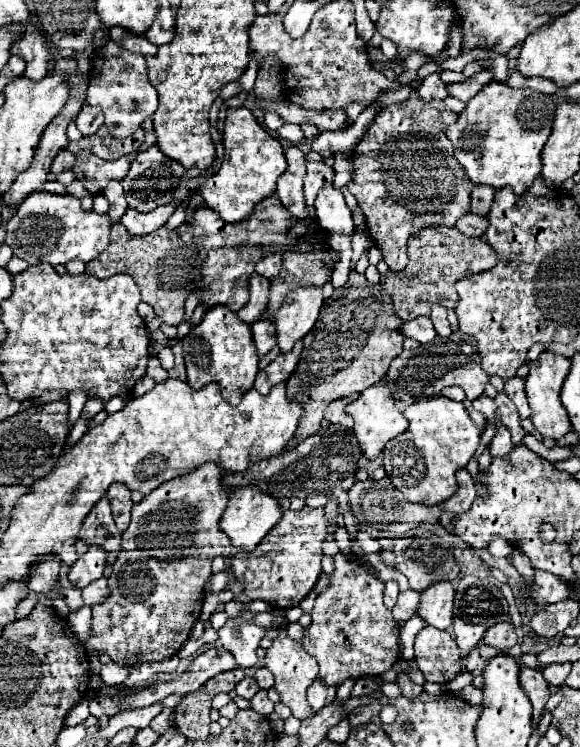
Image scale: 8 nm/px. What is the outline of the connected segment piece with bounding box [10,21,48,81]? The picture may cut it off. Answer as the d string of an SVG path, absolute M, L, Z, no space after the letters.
M26 23L24 35L20 35L20 39L16 39L16 43L12 43L10 49L14 55L20 55L26 61L26 77L38 81L46 75L48 71L48 41L44 35L40 35L40 31L36 31L36 27L32 27L32 23Z

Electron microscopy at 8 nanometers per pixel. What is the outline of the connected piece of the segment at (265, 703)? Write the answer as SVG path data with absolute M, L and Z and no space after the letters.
M258 691L258 693L250 699L250 705L252 705L254 711L258 711L258 713L264 715L264 717L268 717L268 715L274 711L274 703L268 699L266 691Z

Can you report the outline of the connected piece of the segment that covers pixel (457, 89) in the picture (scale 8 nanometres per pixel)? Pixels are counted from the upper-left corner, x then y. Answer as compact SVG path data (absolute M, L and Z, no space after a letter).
M480 71L480 73L476 73L474 77L470 77L470 79L464 79L464 81L460 81L460 83L448 83L446 85L446 91L452 95L452 97L456 97L456 99L460 99L460 101L470 101L472 99L472 95L476 95L486 83L490 83L494 77L492 77L492 73L490 71Z

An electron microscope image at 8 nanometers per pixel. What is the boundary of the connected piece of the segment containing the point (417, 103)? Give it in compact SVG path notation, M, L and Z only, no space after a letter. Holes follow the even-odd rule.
M412 91L402 105L382 109L352 151L354 173L346 187L364 211L368 231L392 271L406 267L408 239L416 231L432 225L454 227L470 211L472 181L456 163L452 143L444 133L446 125L454 121L456 113L448 111L444 101L424 103ZM404 161L410 161L412 167L404 167Z

